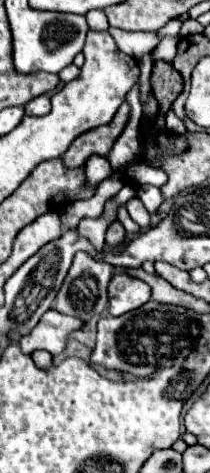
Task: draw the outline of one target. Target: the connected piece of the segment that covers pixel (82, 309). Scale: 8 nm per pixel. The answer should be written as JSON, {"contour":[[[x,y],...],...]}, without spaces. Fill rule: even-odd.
{"contour":[[[78,253],[72,261],[72,267],[64,279],[62,289],[56,295],[54,309],[62,315],[78,317],[86,325],[94,315],[100,315],[106,309],[106,305],[108,305],[108,283],[112,279],[112,273],[114,273],[112,265],[102,263],[102,261],[94,261],[92,257]]]}

